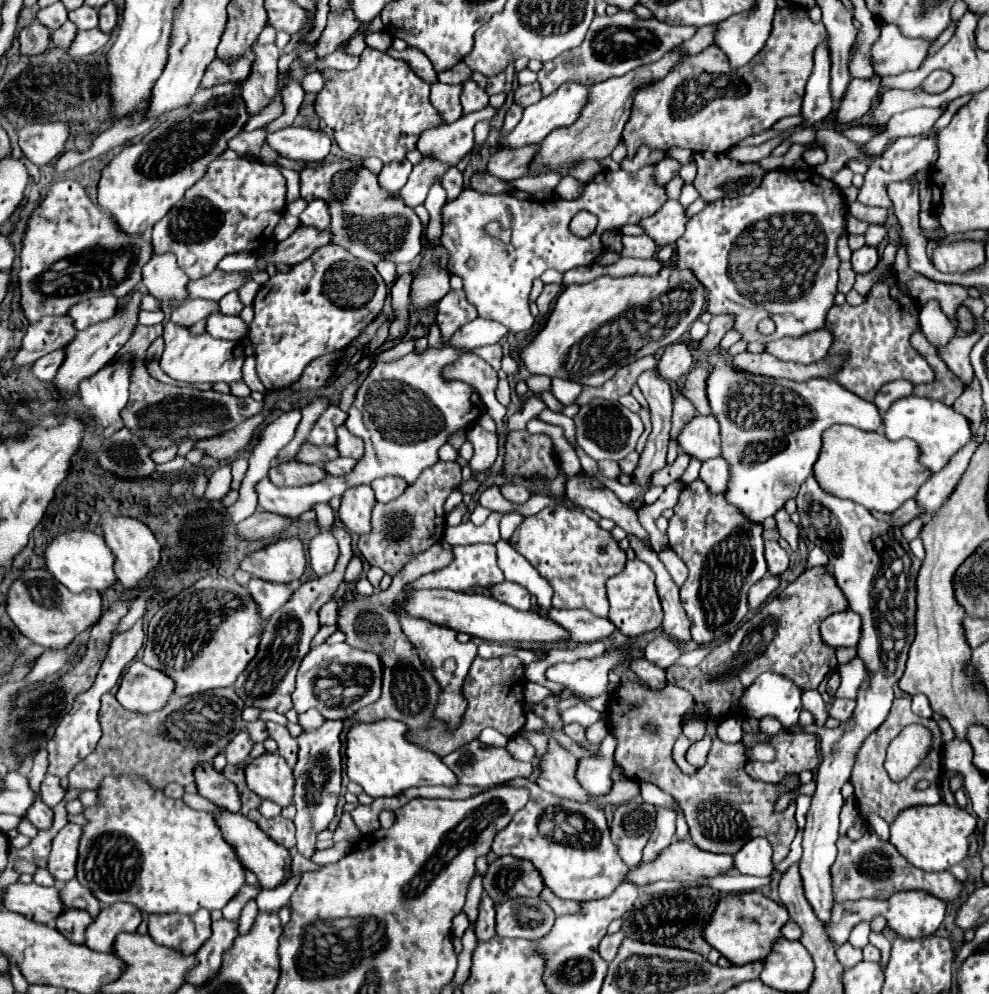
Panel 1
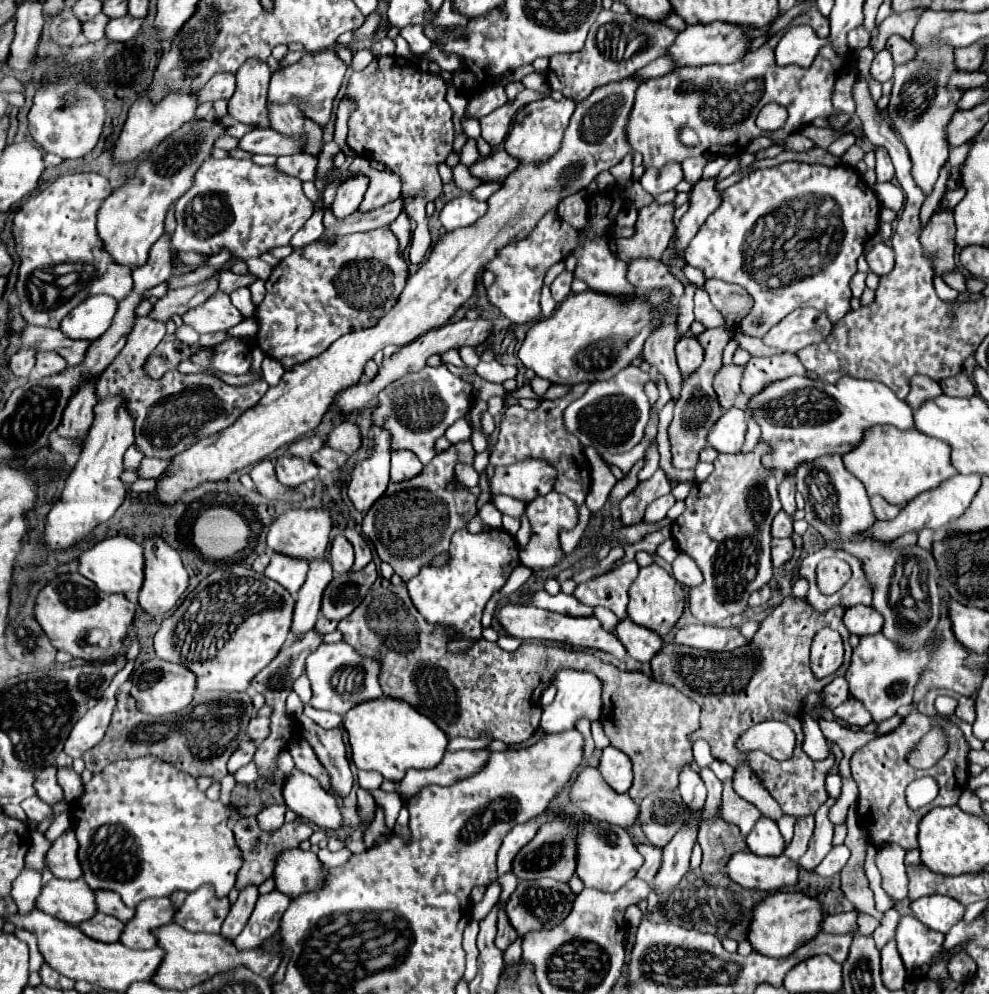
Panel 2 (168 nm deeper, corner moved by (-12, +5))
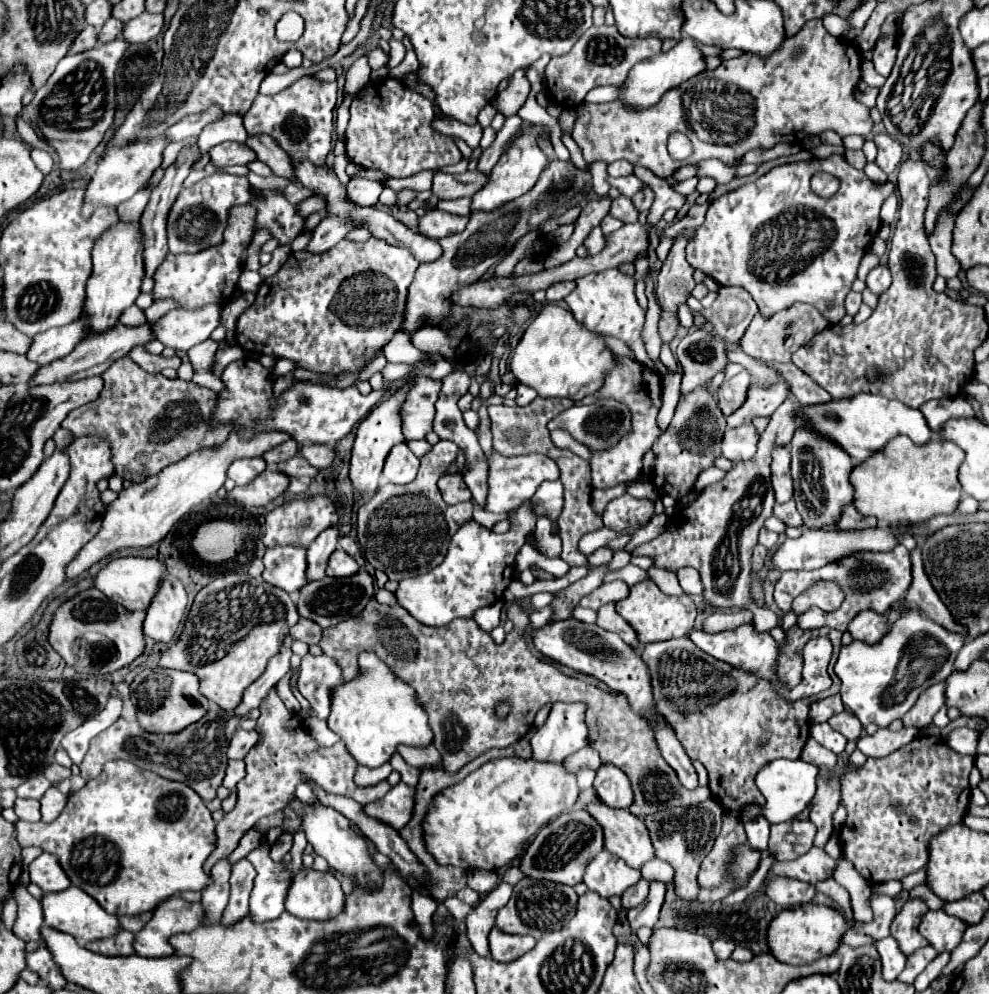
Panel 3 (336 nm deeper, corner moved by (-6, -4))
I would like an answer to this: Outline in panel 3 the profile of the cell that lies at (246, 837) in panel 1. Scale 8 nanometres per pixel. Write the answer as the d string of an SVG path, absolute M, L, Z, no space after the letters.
M302 869L292 879L286 911L310 919L310 921L328 921L344 911L346 895L340 887L340 881L330 873Z

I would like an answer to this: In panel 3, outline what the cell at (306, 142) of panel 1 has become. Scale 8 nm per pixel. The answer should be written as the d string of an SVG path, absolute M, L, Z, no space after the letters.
M236 141L214 145L208 151L208 155L210 155L210 163L216 167L248 165L256 157L256 153L246 143L236 143Z

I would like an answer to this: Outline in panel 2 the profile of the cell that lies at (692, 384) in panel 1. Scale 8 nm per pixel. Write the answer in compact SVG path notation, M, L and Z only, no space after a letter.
M728 364L728 366L722 366L714 376L714 390L724 410L732 408L736 398L740 396L740 372L742 370L744 370L742 366Z

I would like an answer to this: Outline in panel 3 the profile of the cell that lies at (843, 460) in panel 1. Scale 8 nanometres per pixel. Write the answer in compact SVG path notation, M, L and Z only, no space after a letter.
M894 437L882 453L876 453L850 473L850 483L854 485L852 505L864 517L876 517L882 523L922 523L936 515L952 515L962 495L958 467L964 455L952 441L914 445L908 437Z

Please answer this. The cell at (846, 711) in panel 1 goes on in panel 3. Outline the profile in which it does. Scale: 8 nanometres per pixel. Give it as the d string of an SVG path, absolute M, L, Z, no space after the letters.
M848 711L830 717L828 723L830 723L832 729L836 729L838 733L842 733L848 741L856 741L862 735L862 723L852 713L848 713Z

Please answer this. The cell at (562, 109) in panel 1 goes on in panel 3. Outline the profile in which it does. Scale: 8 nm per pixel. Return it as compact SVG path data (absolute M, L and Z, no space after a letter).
M538 125L530 127L530 129L522 129L522 133L510 143L510 149L506 149L506 153L500 157L498 165L494 165L486 185L478 193L474 193L472 205L470 205L472 213L474 211L494 211L494 209L506 205L508 201L518 199L520 195L524 195L526 191L530 191L536 185L540 173L546 167L546 157L544 157L544 153L536 145L536 137L540 137L536 133L538 129L540 129Z

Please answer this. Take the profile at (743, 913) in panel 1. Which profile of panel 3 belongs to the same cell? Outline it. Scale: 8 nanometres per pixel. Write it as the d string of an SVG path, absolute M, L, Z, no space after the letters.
M808 903L802 907L784 909L782 913L778 913L778 917L774 917L768 929L768 945L772 955L778 957L778 961L790 965L806 965L810 961L818 961L826 955L832 955L838 949L844 933L852 927L854 923L848 921L840 911L826 905Z

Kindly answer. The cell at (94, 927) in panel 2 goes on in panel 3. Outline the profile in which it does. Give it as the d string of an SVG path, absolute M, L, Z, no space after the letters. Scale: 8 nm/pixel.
M122 931L120 935L116 937L108 937L108 939L102 939L102 941L90 941L86 943L86 949L94 951L94 953L100 953L100 955L106 955L106 957L128 957L134 953L134 933L132 931Z

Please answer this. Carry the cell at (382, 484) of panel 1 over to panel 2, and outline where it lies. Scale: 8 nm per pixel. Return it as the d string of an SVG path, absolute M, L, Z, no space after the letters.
M400 450L392 454L392 468L390 468L390 482L398 484L404 480L412 480L422 472L422 464L416 454L408 450Z

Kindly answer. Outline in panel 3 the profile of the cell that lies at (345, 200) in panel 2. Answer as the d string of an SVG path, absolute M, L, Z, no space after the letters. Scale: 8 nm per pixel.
M354 177L348 183L348 195L352 201L358 201L358 205L376 205L382 189L384 187L378 181L370 181L366 177Z

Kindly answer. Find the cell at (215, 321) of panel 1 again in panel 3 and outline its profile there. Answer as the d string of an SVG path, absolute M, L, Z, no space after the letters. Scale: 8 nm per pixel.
M208 305L200 311L172 309L154 323L150 323L154 337L172 349L188 351L190 347L206 341L220 325L222 305Z

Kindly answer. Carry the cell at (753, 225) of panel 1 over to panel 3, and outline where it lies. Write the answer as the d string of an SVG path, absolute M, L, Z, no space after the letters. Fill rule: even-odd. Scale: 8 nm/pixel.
M842 155L772 167L760 179L722 195L710 205L706 221L698 227L694 239L686 247L686 261L720 285L742 285L750 291L760 313L766 317L778 309L786 309L786 305L802 301L814 305L828 321L838 323L846 315L844 299L856 279L860 259L880 229L880 207L894 191L896 183L876 183L868 179L864 171L848 165ZM816 171L826 171L840 179L840 191L832 199L822 199L812 193L810 177ZM820 217L822 225L818 221ZM796 219L800 219L800 225ZM786 237L792 243L790 247L784 247Z

